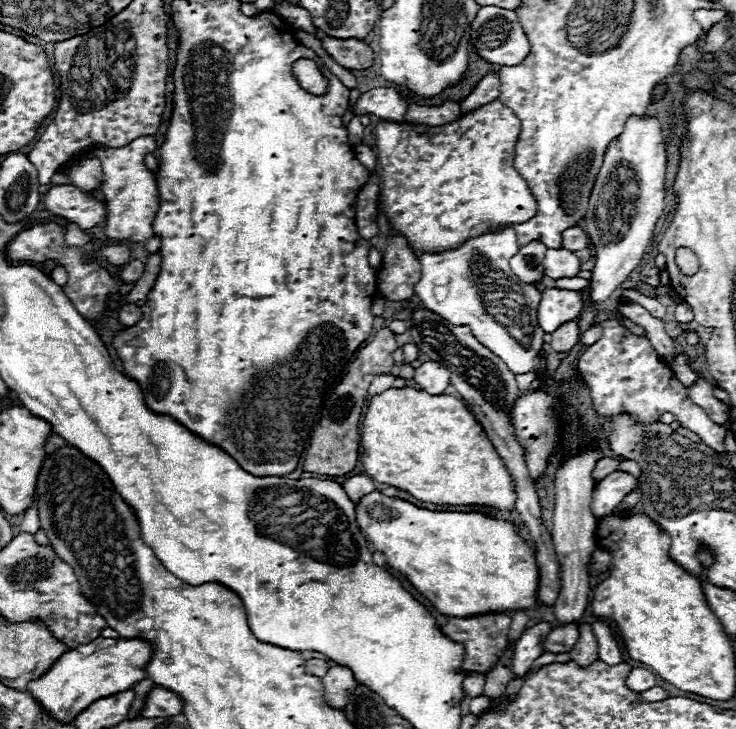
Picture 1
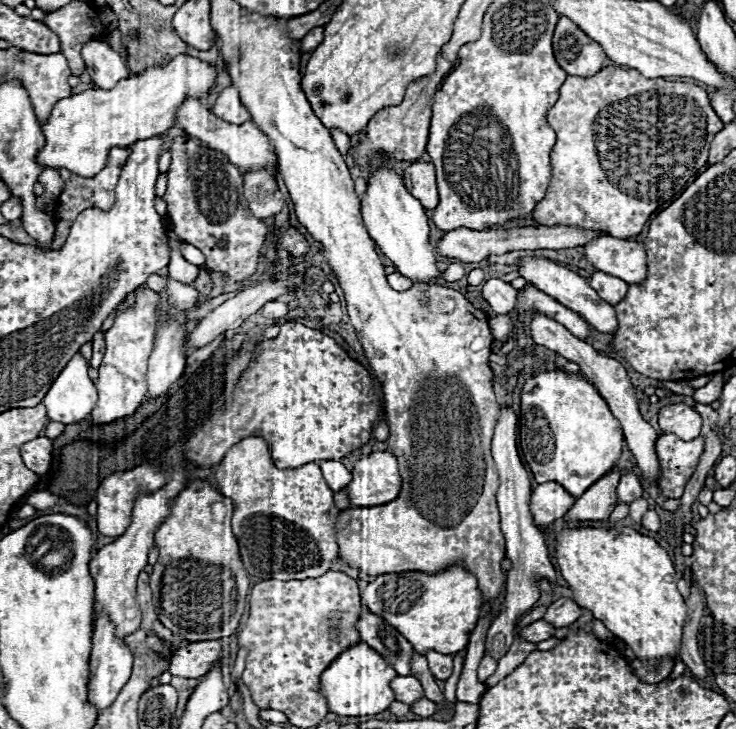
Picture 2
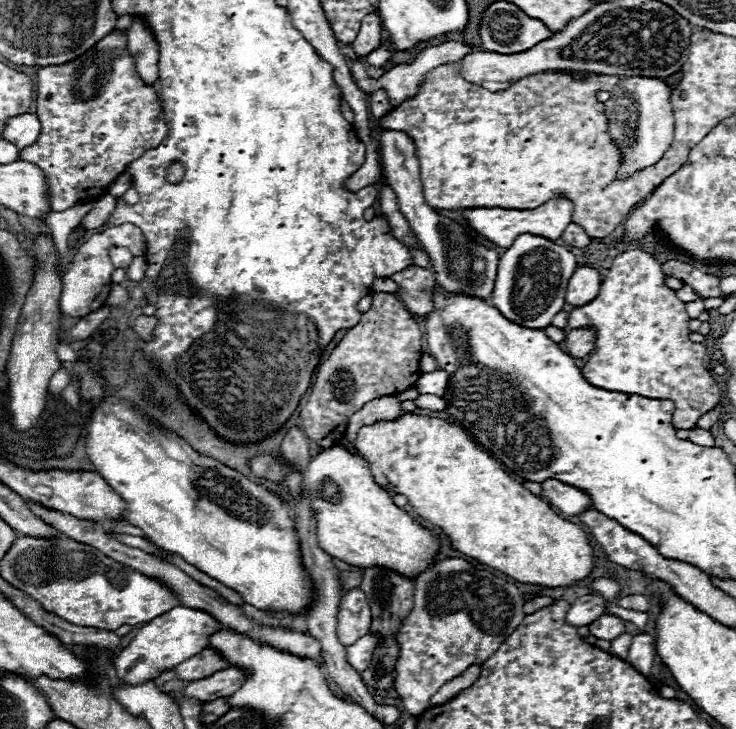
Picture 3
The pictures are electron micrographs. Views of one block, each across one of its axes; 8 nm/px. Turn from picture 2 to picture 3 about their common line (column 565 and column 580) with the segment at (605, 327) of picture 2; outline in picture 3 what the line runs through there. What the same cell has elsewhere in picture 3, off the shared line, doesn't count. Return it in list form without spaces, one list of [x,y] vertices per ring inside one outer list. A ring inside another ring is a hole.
[[[588,266],[576,268],[566,288],[566,302],[572,306],[582,306],[590,302],[598,294],[600,282],[602,278],[596,268],[588,268]]]

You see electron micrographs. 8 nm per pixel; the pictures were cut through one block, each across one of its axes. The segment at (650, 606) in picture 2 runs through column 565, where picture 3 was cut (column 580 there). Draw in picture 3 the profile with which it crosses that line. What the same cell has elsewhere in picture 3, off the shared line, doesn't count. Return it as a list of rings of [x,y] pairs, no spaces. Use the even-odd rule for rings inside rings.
[[[404,412],[396,420],[380,420],[360,428],[354,444],[356,450],[370,462],[376,482],[394,494],[404,494],[418,516],[434,526],[440,526],[452,546],[466,556],[502,570],[518,582],[548,588],[570,586],[590,574],[594,566],[594,552],[588,546],[582,528],[560,518],[544,500],[536,498],[520,482],[512,480],[494,458],[484,454],[482,446],[478,446],[462,426],[442,418]]]

